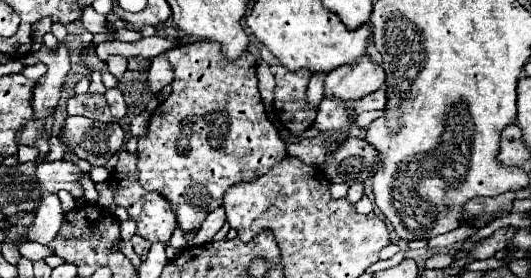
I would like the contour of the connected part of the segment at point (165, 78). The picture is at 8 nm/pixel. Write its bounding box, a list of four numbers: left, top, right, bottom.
[149,56,175,94]

